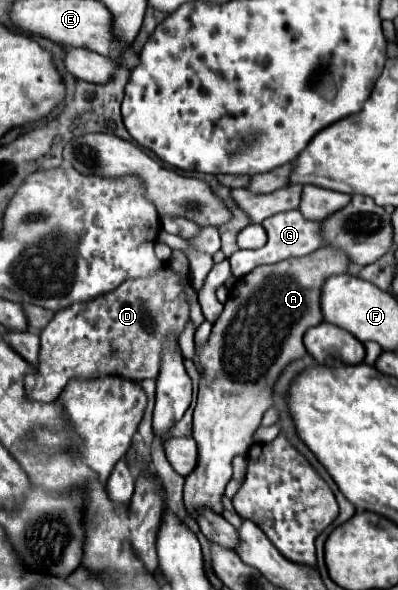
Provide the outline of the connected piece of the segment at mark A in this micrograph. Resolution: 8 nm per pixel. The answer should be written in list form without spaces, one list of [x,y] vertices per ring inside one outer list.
[[[319,248],[303,258],[289,258],[279,264],[259,266],[233,284],[229,300],[225,302],[221,316],[213,324],[209,340],[195,350],[195,362],[203,368],[203,372],[199,378],[197,406],[193,412],[193,438],[197,442],[199,460],[195,470],[185,478],[185,506],[191,514],[199,506],[209,506],[211,510],[221,514],[221,498],[233,472],[231,460],[251,448],[253,434],[259,428],[265,410],[273,404],[271,388],[277,376],[291,360],[305,356],[305,330],[323,322],[319,308],[319,292],[323,282],[333,274],[345,272],[349,272],[349,264],[347,260],[343,260],[343,256],[339,256],[339,252],[331,252],[331,248]]]

